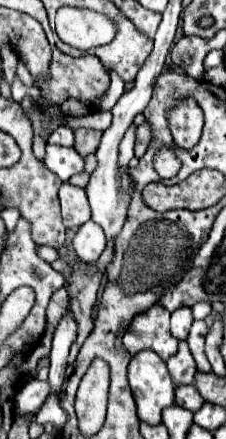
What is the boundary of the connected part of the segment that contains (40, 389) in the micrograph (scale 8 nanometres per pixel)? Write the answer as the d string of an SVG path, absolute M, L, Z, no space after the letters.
M40 379L28 381L16 393L16 415L34 413L36 409L40 409L40 405L44 403L44 397L48 397L48 393L50 393L48 381L40 381Z

